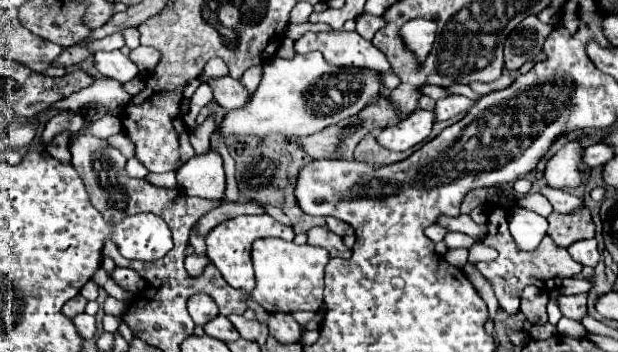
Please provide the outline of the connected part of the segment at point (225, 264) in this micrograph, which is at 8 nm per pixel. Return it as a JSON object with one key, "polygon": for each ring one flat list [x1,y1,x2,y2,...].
{"polygon":[[270,214,260,216,236,216,234,220,226,220,226,224,218,224,218,228,210,230,206,236,206,254,210,262,220,270,224,280,234,286,242,288,246,292,252,292,254,288,254,272,252,272,252,260,250,260,250,246,256,238,264,236,276,236,282,240,294,240,294,228,280,224]]}

